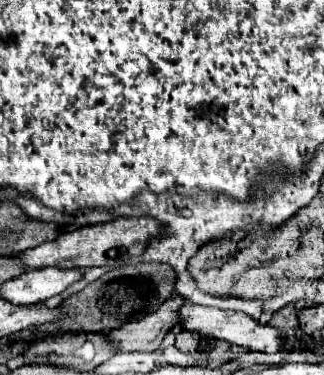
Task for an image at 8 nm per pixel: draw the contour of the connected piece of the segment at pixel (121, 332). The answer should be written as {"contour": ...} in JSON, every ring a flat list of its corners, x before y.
{"contour":[[173,296,159,306,157,312,129,322,117,330,111,330,109,336,117,346,117,354,125,352,155,352,167,332,179,322,179,308,185,304,183,296]]}

